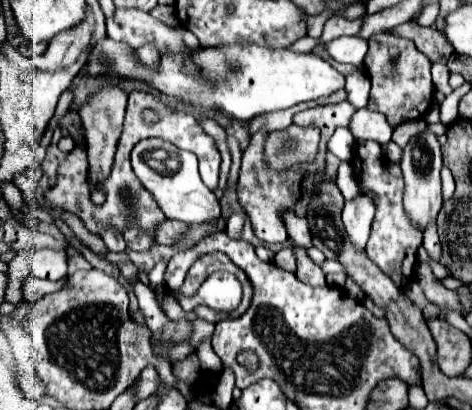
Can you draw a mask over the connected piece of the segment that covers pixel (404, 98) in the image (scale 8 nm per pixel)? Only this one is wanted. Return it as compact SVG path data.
M389 32L373 34L369 38L365 70L371 80L371 96L367 108L375 112L383 112L393 128L397 128L403 122L417 120L429 110L435 92L435 86L431 82L431 62L425 54L421 54L415 48L413 40Z

